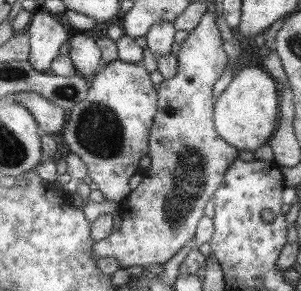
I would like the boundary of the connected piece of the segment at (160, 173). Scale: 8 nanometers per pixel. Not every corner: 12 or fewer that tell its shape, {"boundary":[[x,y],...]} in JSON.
{"boundary":[[198,25],[157,85],[146,177],[92,257],[163,265],[237,149],[212,123],[228,66]]}

